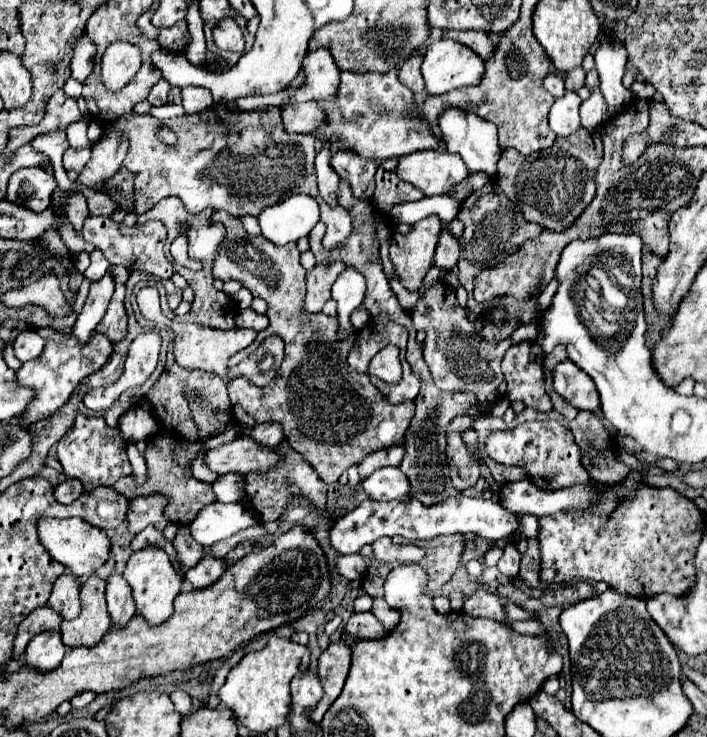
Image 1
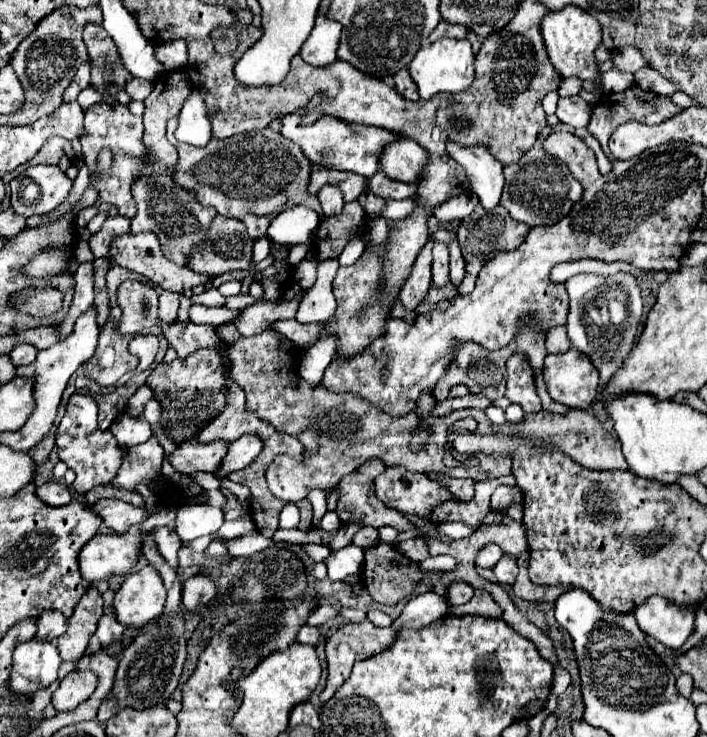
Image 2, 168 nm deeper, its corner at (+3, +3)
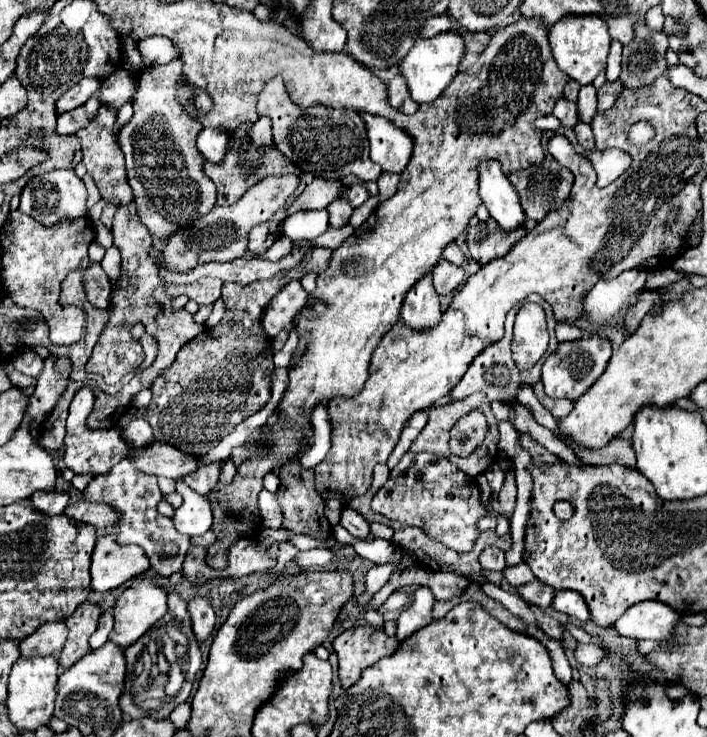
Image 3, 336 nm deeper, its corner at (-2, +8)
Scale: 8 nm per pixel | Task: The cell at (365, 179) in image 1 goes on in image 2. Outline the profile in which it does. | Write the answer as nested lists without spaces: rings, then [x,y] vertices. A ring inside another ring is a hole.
[[[316,170],[310,176],[310,194],[316,196],[318,190],[324,184],[332,184],[338,186],[342,190],[344,202],[352,202],[356,200],[362,192],[366,192],[368,188],[368,180],[354,174],[354,172],[338,172],[338,170]]]

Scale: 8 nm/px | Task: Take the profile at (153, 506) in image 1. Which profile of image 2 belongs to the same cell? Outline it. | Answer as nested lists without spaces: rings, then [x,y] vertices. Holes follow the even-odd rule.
[[[98,500],[92,510],[102,518],[104,526],[116,534],[124,534],[132,524],[146,520],[146,510],[126,504],[122,500]]]

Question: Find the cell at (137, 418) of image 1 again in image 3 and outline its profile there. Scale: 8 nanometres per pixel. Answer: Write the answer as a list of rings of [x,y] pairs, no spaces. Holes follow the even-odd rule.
[[[143,419],[129,421],[129,425],[123,429],[123,439],[131,447],[147,447],[147,445],[151,445],[155,441],[149,423],[143,421]]]

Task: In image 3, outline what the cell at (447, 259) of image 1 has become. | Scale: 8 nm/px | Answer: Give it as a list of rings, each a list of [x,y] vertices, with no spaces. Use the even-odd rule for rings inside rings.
[[[439,259],[439,263],[433,267],[433,283],[439,295],[453,295],[455,289],[463,283],[465,279],[465,271],[453,263],[449,263],[447,259]]]

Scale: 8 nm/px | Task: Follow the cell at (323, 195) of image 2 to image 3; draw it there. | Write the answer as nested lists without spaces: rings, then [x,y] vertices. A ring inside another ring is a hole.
[[[339,197],[331,205],[327,205],[327,211],[329,211],[329,225],[331,227],[343,227],[343,225],[349,223],[353,207],[351,207],[351,203],[347,199]]]

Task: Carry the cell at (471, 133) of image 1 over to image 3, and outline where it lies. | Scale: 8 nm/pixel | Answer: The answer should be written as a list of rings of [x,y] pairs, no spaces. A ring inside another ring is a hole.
[[[497,159],[479,163],[479,195],[491,217],[507,231],[517,229],[525,221],[525,213],[519,205],[519,197],[511,181],[501,171]]]

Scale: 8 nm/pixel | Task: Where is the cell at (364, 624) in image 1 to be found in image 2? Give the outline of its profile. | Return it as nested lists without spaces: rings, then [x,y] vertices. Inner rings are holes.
[[[364,620],[362,624],[346,624],[336,634],[332,634],[326,642],[326,660],[328,660],[328,682],[326,688],[320,694],[320,700],[326,702],[334,696],[334,692],[344,684],[344,680],[350,676],[354,662],[366,660],[370,656],[376,656],[384,650],[388,650],[396,640],[396,632],[392,628],[378,628],[370,620]]]

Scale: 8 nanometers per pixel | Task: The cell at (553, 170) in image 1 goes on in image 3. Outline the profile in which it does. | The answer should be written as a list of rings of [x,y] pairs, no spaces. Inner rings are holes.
[[[545,155],[545,159],[539,165],[531,165],[527,169],[511,173],[509,181],[513,183],[513,187],[521,199],[521,207],[523,207],[525,215],[529,219],[533,219],[535,223],[539,223],[539,221],[543,221],[543,217],[547,217],[549,211],[559,209],[567,201],[569,191],[573,187],[573,173],[567,167],[555,163],[555,159],[551,155]]]

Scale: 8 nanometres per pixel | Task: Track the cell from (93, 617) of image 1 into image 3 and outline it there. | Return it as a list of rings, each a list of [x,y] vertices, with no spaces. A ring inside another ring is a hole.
[[[83,603],[75,609],[75,613],[71,617],[67,617],[67,627],[69,627],[69,637],[65,641],[63,653],[59,657],[59,665],[69,669],[71,665],[75,665],[81,657],[85,657],[91,649],[89,649],[89,637],[95,633],[97,629],[97,621],[101,615],[101,607],[97,603]]]

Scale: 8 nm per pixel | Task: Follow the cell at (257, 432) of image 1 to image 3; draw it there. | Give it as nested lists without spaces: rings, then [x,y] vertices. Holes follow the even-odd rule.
[[[215,461],[215,463],[201,465],[195,473],[189,473],[187,477],[183,477],[183,481],[193,491],[197,491],[199,495],[207,495],[217,485],[217,479],[221,475],[221,465],[223,465],[223,461]]]

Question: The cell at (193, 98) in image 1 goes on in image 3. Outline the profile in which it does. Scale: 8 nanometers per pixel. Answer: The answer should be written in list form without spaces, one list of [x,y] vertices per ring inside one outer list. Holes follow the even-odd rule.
[[[203,127],[201,133],[197,135],[197,149],[207,161],[221,161],[223,153],[227,149],[227,133],[217,131],[213,127]]]

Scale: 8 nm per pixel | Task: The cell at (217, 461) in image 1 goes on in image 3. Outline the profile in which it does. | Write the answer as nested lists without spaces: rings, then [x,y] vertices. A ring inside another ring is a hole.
[[[155,441],[145,449],[131,449],[129,457],[135,459],[135,465],[139,471],[147,475],[157,475],[157,477],[163,475],[169,479],[185,477],[187,473],[193,473],[197,471],[197,467],[201,467],[199,457],[183,455],[173,445],[165,445],[159,441]]]

